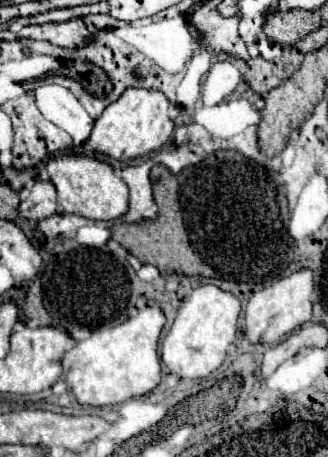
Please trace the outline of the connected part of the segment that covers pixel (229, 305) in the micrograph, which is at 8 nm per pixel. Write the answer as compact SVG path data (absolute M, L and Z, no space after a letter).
M205 284L193 290L161 342L161 362L165 364L167 372L181 380L207 378L211 372L215 372L237 334L239 312L241 302L233 294L223 292L213 284Z

